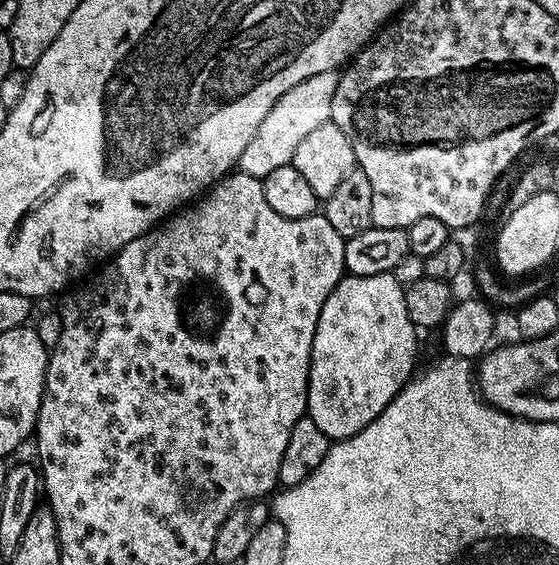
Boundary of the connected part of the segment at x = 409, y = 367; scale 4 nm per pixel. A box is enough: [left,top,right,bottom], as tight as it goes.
[308,273,418,441]

